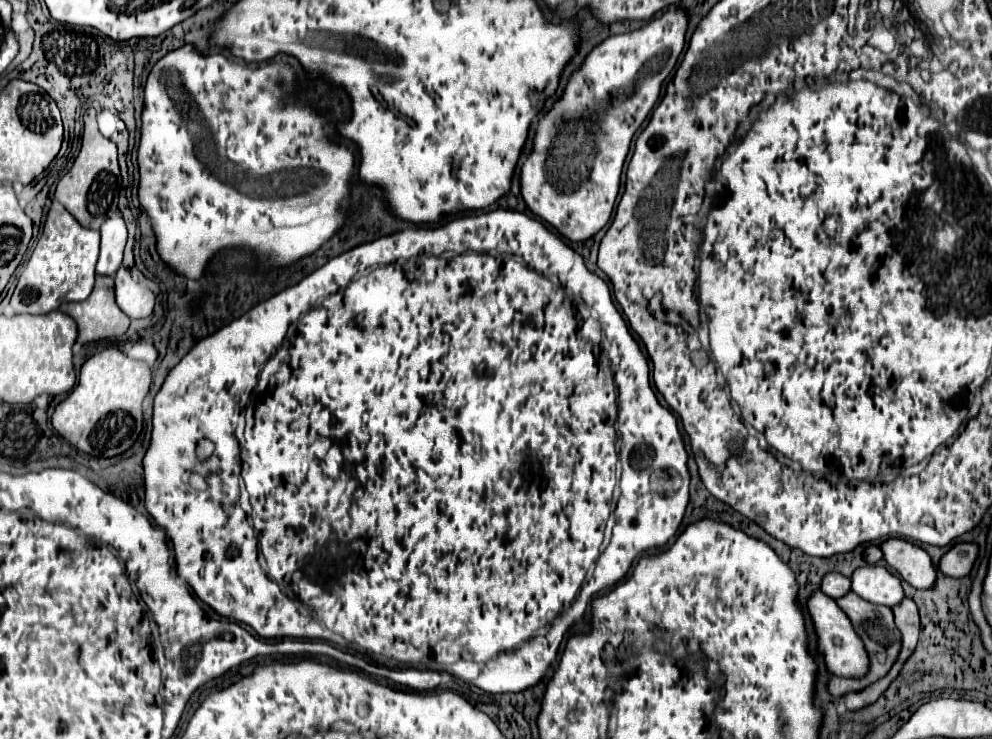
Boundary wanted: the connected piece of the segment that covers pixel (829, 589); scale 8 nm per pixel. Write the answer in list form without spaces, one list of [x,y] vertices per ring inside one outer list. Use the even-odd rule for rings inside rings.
[[[826,573],[820,589],[822,589],[822,593],[826,593],[832,599],[840,599],[844,593],[850,591],[850,579],[840,573]]]

